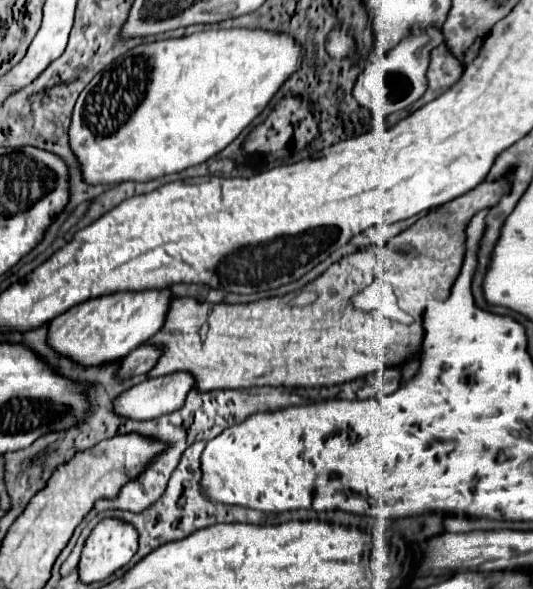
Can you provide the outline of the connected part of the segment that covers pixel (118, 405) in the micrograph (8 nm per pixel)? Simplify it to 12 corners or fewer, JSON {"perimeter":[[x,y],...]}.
{"perimeter":[[186,371],[124,391],[114,411],[156,419],[180,409],[194,389]]}

